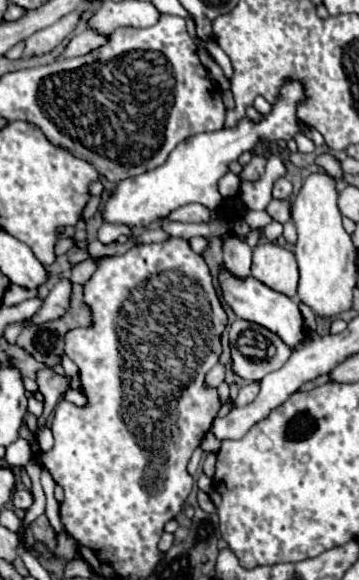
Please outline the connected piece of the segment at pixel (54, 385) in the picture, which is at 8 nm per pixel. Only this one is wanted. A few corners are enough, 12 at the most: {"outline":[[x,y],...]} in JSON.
{"outline":[[52,369],[38,373],[44,413],[50,415],[68,389],[68,379]]}

